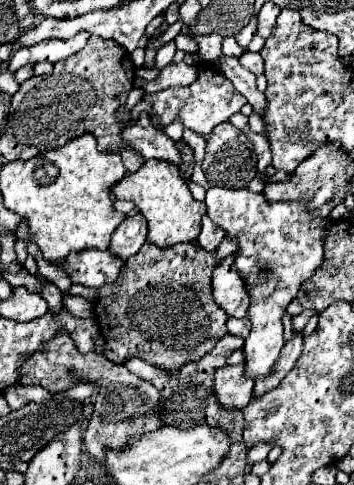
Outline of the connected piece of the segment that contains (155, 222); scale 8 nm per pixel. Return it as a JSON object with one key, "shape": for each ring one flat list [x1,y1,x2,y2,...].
{"shape":[[145,160,137,172,125,174,117,184,113,184,111,192,119,200,135,202,135,206,147,220,147,230,149,230,147,240,157,246,191,242,201,232,201,216,205,214,205,204,197,202,191,196,187,182,179,174,177,164,165,160]]}

